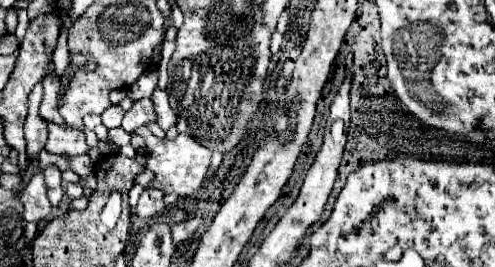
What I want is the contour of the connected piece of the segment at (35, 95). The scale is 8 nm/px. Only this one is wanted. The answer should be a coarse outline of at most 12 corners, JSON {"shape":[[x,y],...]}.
{"shape":[[42,83],[30,91],[24,123],[26,154],[40,153],[48,139],[38,107]]}

